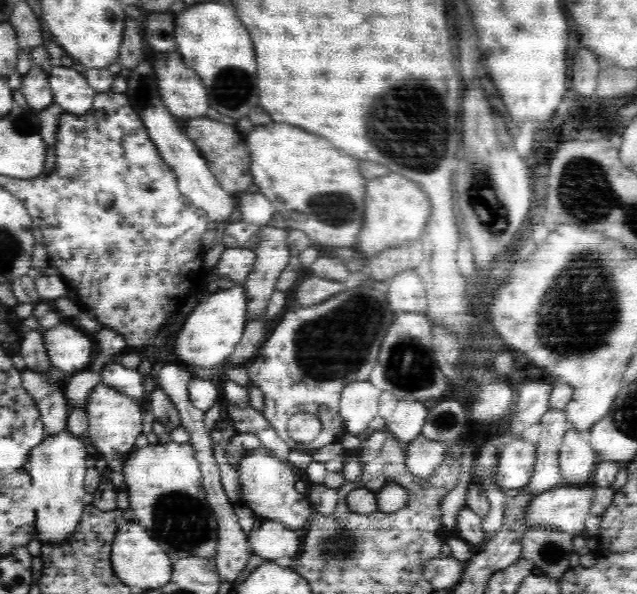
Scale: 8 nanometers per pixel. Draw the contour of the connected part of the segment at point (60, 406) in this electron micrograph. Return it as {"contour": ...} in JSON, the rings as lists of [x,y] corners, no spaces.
{"contour":[[[28,368],[21,371],[21,379],[21,385],[36,403],[47,434],[66,431],[70,406],[65,397],[64,385]]]}

